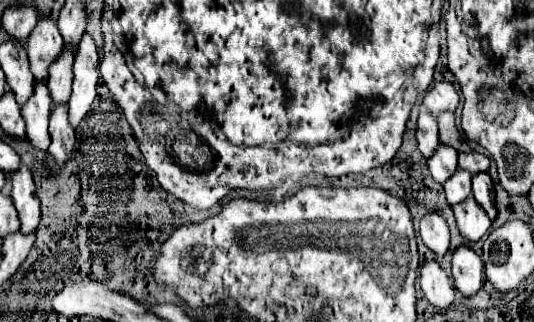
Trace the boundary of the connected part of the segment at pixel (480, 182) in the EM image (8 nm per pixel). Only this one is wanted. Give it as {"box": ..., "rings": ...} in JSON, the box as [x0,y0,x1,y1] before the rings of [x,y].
{"box":[473,171,497,221],"rings":[[[481,171],[473,175],[473,197],[477,199],[477,203],[481,207],[485,207],[489,219],[493,221],[497,215],[495,209],[495,189],[493,189],[493,179],[489,175],[489,171]]]}

